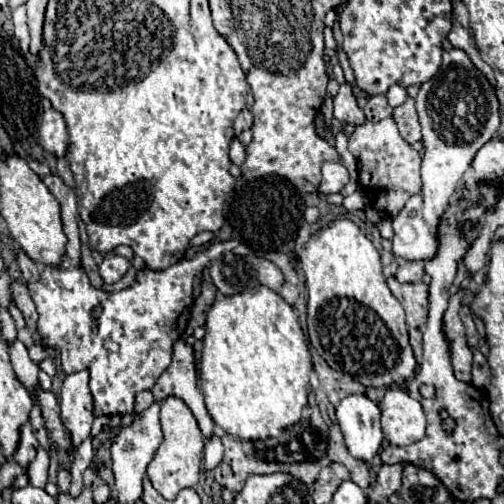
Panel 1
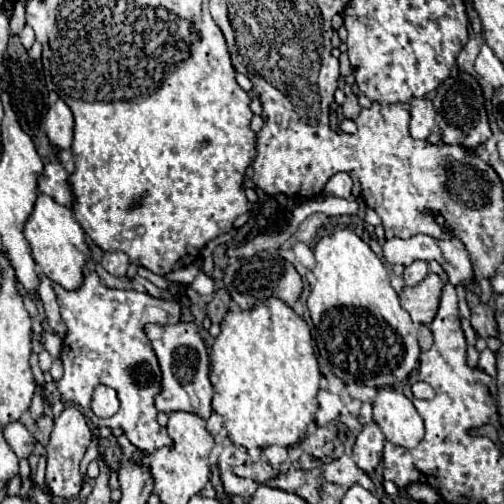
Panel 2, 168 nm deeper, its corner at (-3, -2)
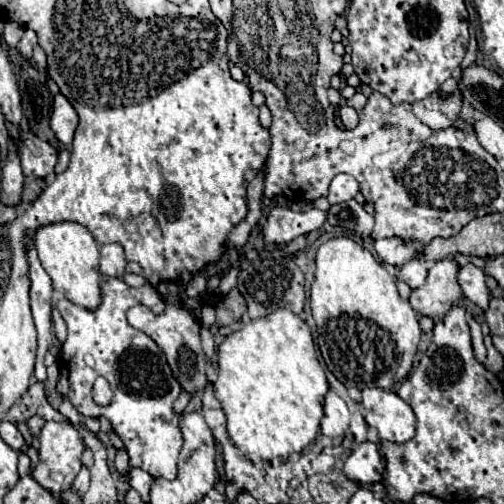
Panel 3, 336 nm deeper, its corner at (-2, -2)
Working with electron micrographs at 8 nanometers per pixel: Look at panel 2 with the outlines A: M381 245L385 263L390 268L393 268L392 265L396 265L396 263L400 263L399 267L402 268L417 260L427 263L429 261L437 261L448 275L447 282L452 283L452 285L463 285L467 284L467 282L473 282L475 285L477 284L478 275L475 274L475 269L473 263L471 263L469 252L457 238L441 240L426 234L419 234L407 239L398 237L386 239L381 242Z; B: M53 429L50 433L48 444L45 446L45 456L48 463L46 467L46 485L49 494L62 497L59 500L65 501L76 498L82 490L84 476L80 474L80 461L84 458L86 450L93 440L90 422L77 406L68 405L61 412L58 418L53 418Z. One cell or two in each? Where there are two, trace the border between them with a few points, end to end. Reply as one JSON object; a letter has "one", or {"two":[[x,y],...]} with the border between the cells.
{"A":"one","B":"one"}

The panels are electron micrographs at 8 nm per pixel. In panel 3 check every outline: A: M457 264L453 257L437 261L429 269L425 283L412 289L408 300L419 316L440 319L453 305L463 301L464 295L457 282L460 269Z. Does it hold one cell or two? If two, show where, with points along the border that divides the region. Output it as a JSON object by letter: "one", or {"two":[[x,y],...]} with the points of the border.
{"A":"one"}

